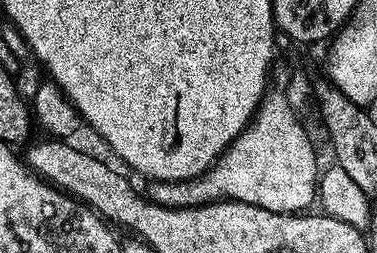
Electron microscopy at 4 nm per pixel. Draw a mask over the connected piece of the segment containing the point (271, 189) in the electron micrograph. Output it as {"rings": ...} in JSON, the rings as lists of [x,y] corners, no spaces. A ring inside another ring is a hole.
{"rings":[[[272,88],[261,100],[252,122],[245,129],[249,147],[265,147],[265,159],[249,159],[249,199],[245,204],[281,214],[304,212],[317,197],[321,168],[303,126],[300,125],[286,95]]]}

